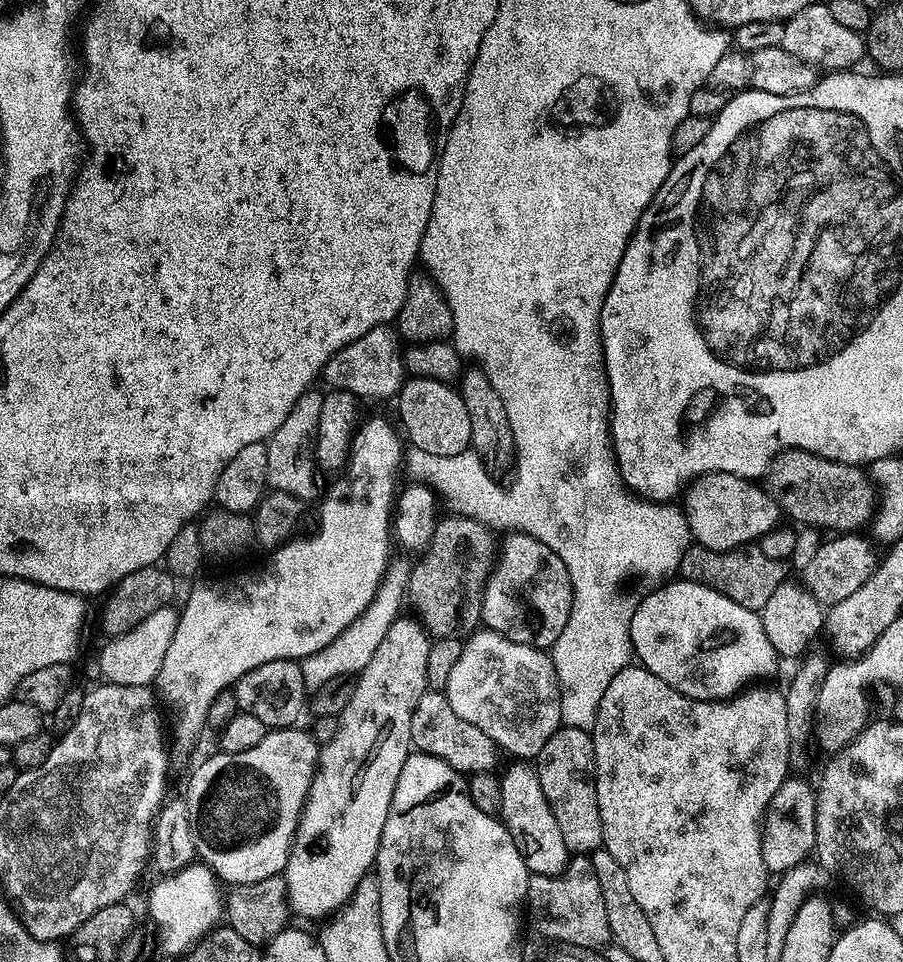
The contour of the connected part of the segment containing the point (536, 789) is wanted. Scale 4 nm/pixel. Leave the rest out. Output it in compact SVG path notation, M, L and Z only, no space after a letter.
M512 762L500 776L502 786L502 810L499 819L504 821L518 854L526 862L529 873L534 876L559 876L568 867L570 853L566 842L562 842L562 833L558 831L558 822L542 794L542 782L538 782L536 769L528 762Z

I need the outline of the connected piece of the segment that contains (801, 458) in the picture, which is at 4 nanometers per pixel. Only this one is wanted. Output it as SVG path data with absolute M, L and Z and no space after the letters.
M786 448L783 452L780 453L779 456L776 457L775 460L772 461L772 467L768 469L766 473L766 481L768 480L768 484L766 483L766 491L769 496L771 496L772 501L780 508L781 513L785 517L788 516L795 522L797 525L805 526L805 525L813 525L815 528L819 528L821 530L827 530L827 528L833 528L831 531L836 534L852 534L855 533L863 523L864 525L871 519L872 513L878 503L878 492L874 487L867 471L863 467L857 466L855 464L843 464L842 462L838 462L837 460L827 460L826 458L822 458L818 454L814 454L813 452L807 452L806 450L802 450L801 448Z

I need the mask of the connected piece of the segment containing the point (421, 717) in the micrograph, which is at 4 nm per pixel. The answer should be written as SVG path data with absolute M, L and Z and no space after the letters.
M425 690L422 698L418 698L418 706L414 706L414 714L410 718L410 738L415 751L442 758L442 762L461 774L491 772L497 767L496 759L502 756L501 749L489 736L482 734L478 726L454 714L454 706L450 706L447 695L440 690Z

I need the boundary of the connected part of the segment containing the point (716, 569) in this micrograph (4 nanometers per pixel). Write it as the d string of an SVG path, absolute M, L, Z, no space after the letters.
M690 546L682 554L679 575L694 583L712 587L718 594L725 595L739 606L746 606L751 612L760 612L770 599L770 594L778 590L780 584L789 579L789 565L778 558L766 558L759 546L731 548L725 552L715 552L709 548Z

